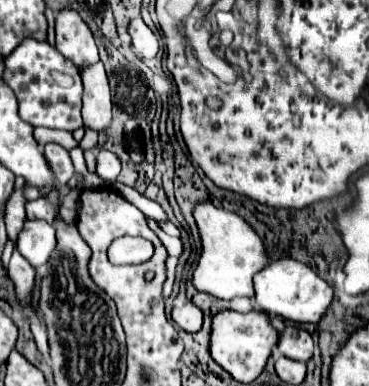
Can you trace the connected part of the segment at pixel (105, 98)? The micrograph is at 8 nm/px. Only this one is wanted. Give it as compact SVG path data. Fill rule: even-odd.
M103 63L87 65L81 69L83 79L83 123L95 131L101 131L111 121L111 91Z

